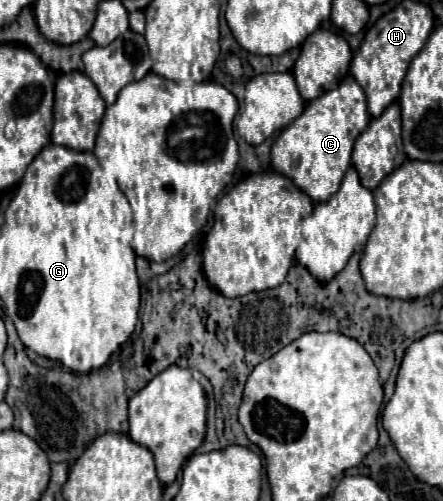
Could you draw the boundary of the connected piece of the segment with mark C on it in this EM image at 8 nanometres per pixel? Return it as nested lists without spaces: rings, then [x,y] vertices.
[[[345,77],[337,89],[309,101],[305,111],[283,129],[271,147],[271,167],[289,177],[315,203],[323,203],[335,193],[335,189],[339,189],[339,181],[351,167],[353,143],[359,133],[367,129],[369,119],[363,89],[353,77]]]

